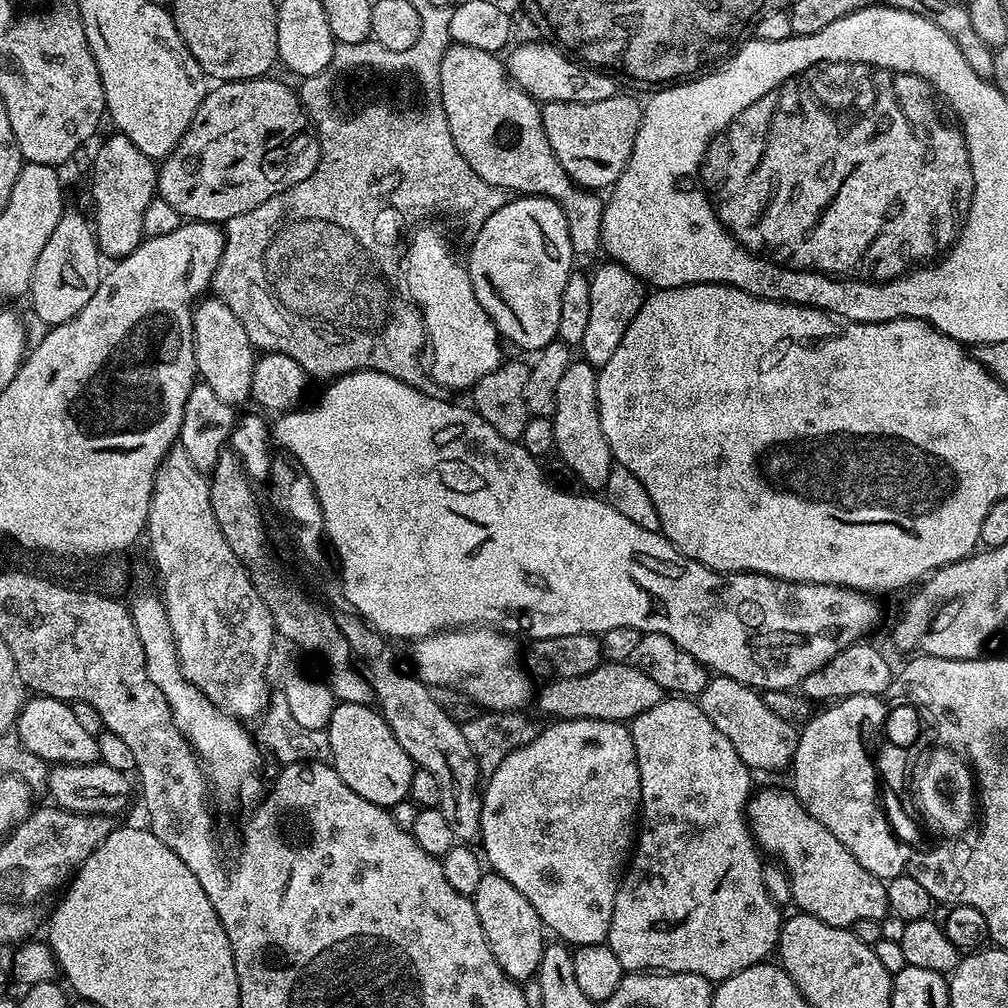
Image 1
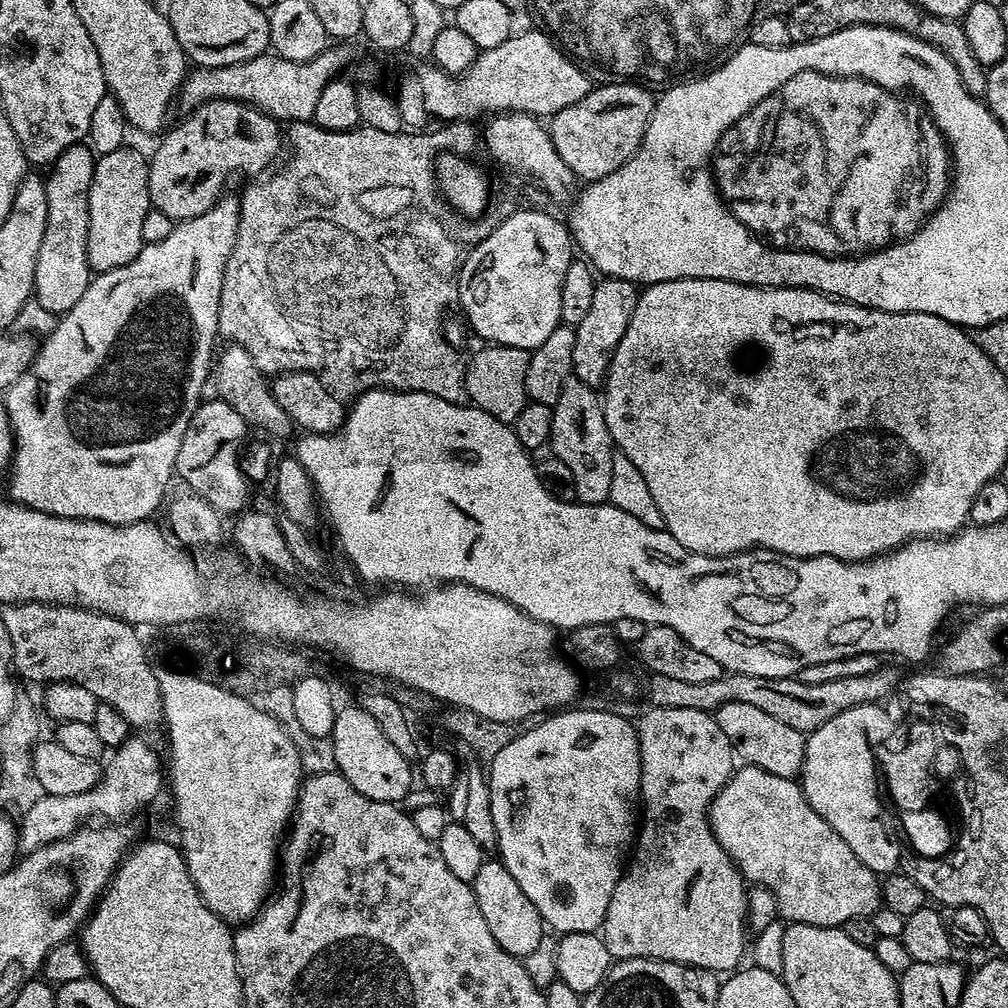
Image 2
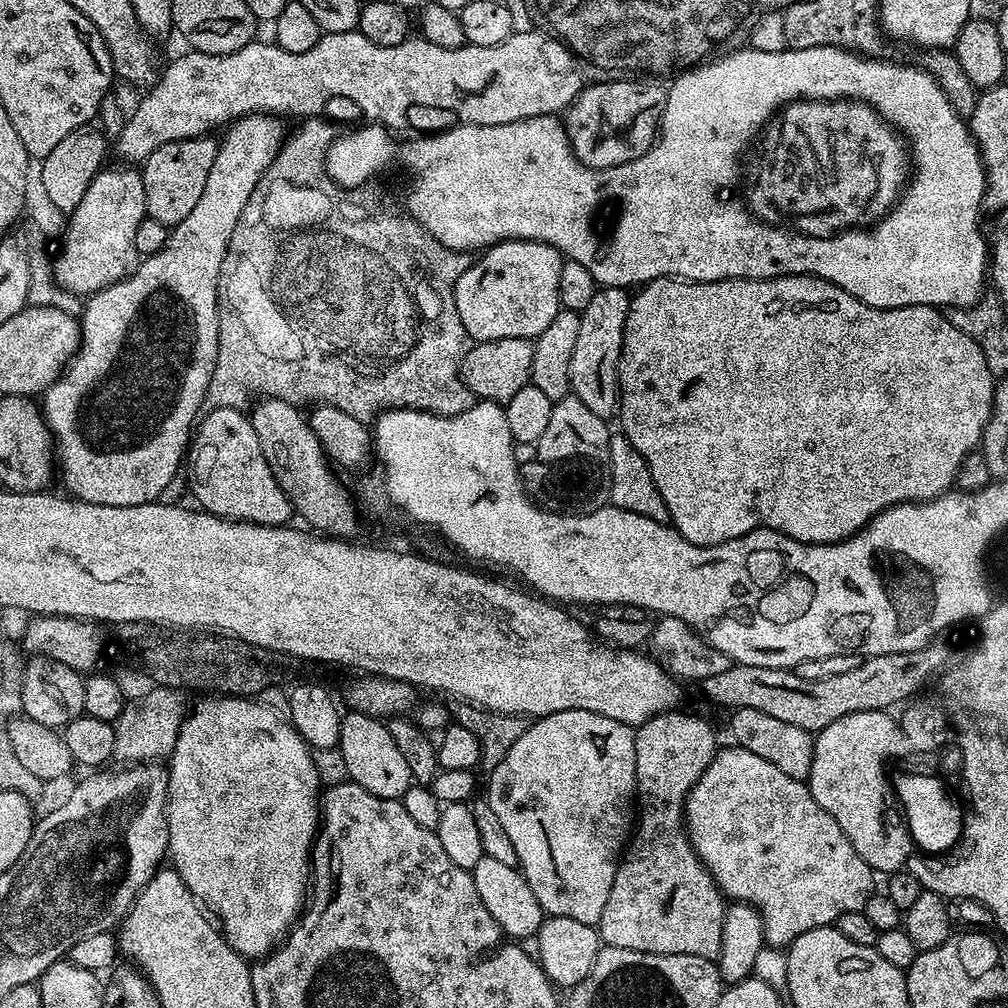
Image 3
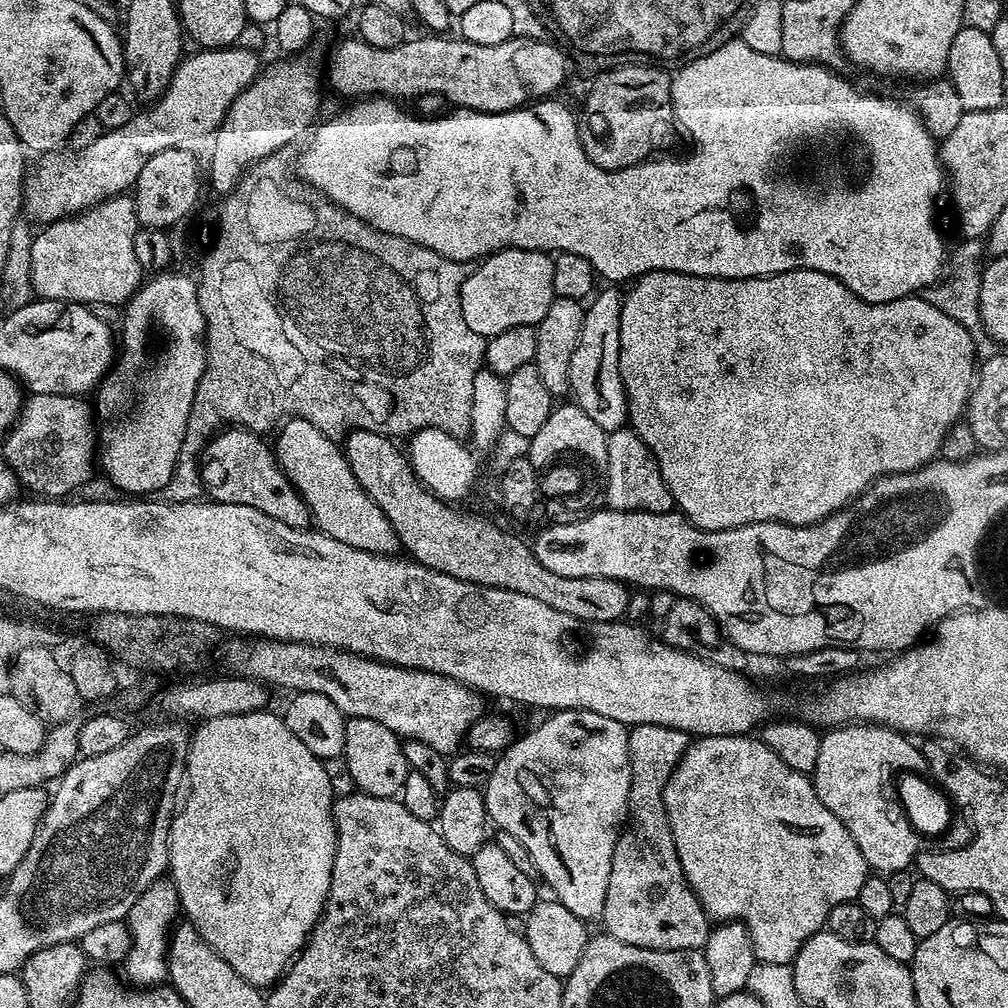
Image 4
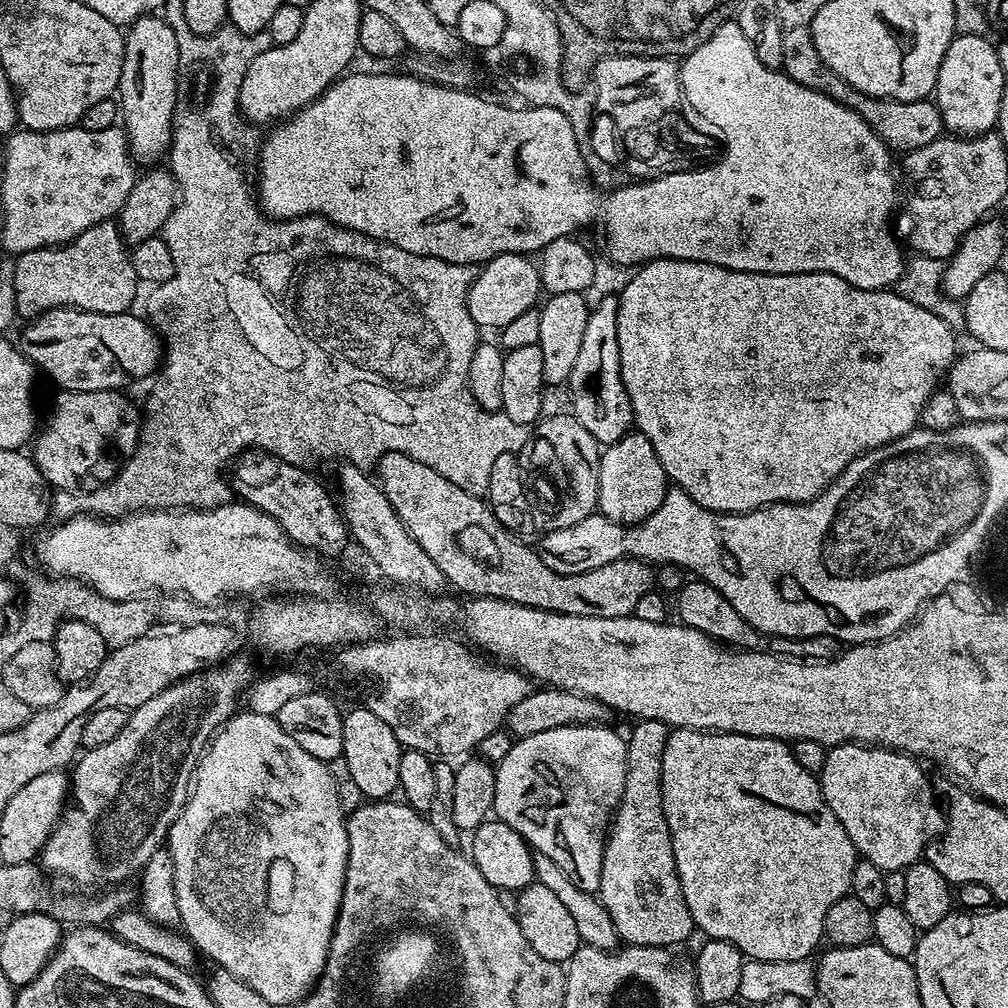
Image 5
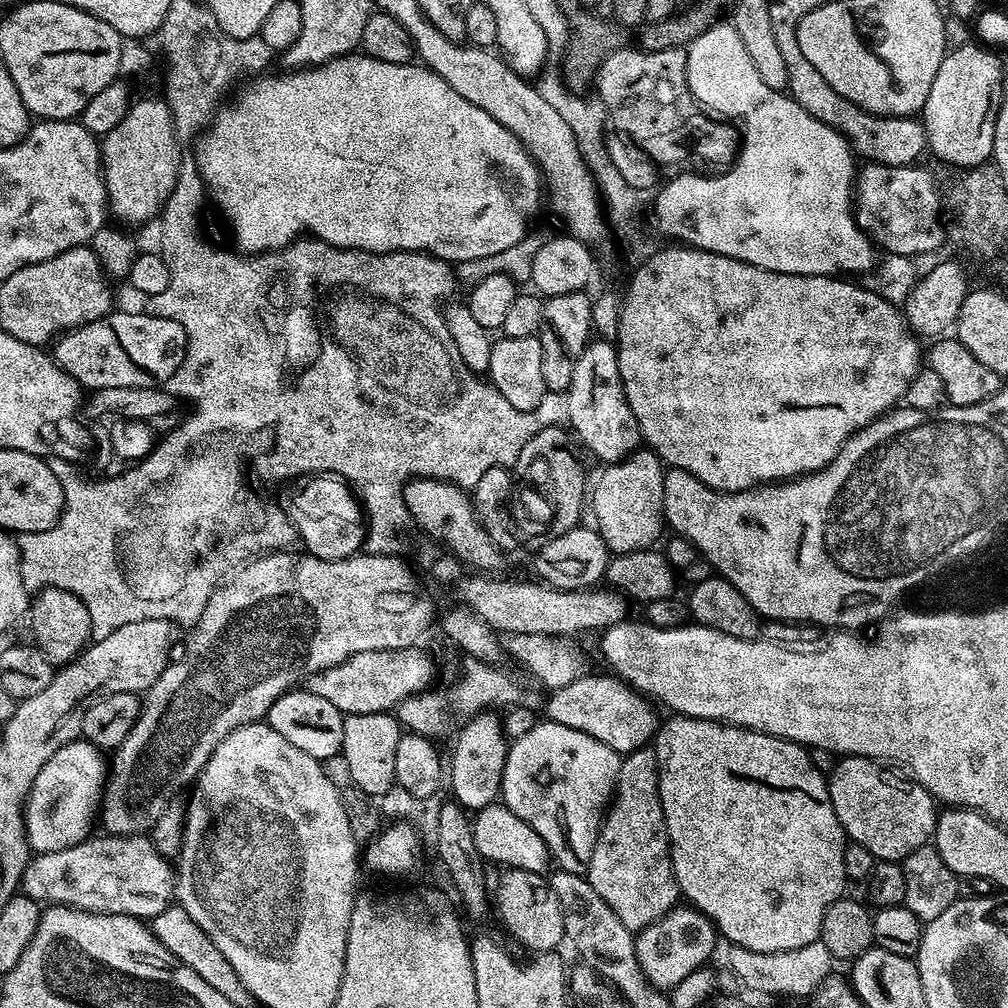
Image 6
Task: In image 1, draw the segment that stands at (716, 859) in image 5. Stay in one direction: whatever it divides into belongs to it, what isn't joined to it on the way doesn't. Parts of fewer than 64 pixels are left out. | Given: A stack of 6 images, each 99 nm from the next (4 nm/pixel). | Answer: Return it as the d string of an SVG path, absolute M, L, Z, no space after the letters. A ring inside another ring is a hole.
M764 788L760 792L759 789L759 791L749 799L746 815L748 818L748 826L752 829L752 839L756 841L757 845L759 845L765 853L768 851L769 854L772 855L769 857L775 858L779 863L783 864L784 869L788 871L790 890L792 891L792 904L795 905L795 907L800 907L797 909L799 909L803 915L818 918L822 922L826 922L835 928L851 929L852 924L854 922L862 922L862 918L870 918L871 920L878 921L883 920L885 916L889 915L888 903L886 902L886 890L884 889L885 881L879 880L874 874L870 874L870 870L866 870L866 866L861 866L861 864L858 863L858 858L854 858L854 854L850 854L850 850L846 850L846 846L842 846L842 842L838 842L838 838L834 838L834 834L830 834L830 830L826 830L826 826L822 826L822 822L818 822L804 809L795 791L787 791L788 792L783 792L780 788Z

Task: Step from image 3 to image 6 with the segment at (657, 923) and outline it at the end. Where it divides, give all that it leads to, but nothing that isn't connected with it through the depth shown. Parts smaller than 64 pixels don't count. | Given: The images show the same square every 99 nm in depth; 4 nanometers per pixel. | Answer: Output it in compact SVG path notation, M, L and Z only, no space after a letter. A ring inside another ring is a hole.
M645 746L639 748L638 750L627 753L627 755L621 759L618 778L616 779L614 799L611 801L610 807L605 815L604 823L600 825L598 842L594 846L594 854L588 863L586 877L590 886L598 892L598 897L602 898L602 900L610 906L610 909L614 910L614 914L618 916L618 921L622 922L633 934L639 934L646 926L650 926L654 921L660 920L670 909L677 907L680 888L676 884L676 875L672 869L672 855L670 854L670 846L668 845L668 831L666 830L666 822L662 814L662 802L658 794L658 766L656 765L655 747Z

